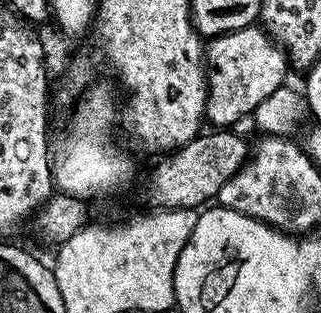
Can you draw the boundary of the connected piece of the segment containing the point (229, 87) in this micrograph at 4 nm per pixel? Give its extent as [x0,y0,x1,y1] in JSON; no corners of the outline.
[205,26,288,128]

